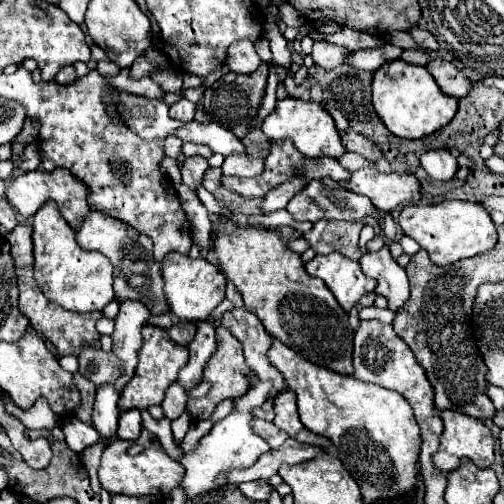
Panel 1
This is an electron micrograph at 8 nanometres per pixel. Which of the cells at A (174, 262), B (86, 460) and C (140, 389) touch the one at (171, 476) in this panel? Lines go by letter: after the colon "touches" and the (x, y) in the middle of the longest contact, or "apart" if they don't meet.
A: apart
B: touches (99, 467)
C: apart

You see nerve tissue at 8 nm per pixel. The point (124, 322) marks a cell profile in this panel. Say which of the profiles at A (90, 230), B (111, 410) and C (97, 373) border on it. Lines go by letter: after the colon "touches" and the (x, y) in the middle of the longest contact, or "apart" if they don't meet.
A: touches (140, 302)
B: touches (115, 388)
C: touches (121, 364)

